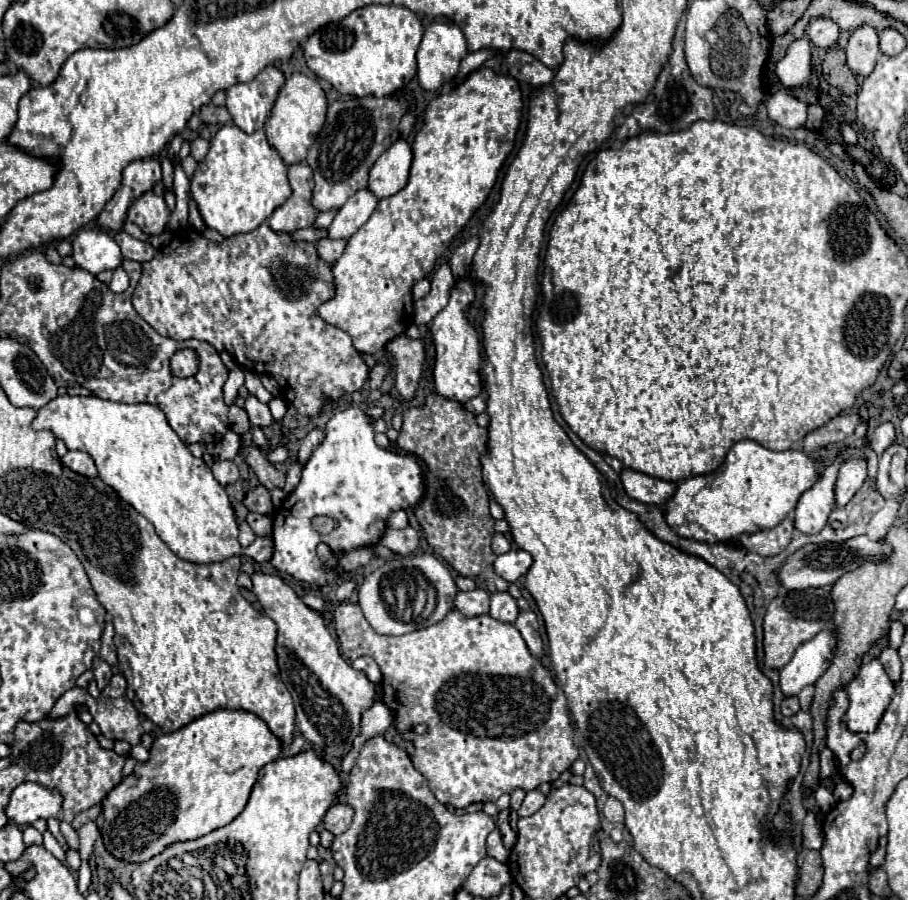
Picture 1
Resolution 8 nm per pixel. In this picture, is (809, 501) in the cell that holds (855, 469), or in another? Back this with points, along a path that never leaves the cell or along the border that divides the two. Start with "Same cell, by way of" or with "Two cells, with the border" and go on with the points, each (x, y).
Two cells, with the border (835, 509), (834, 486), (838, 477), (838, 472), (840, 471), (843, 462)

